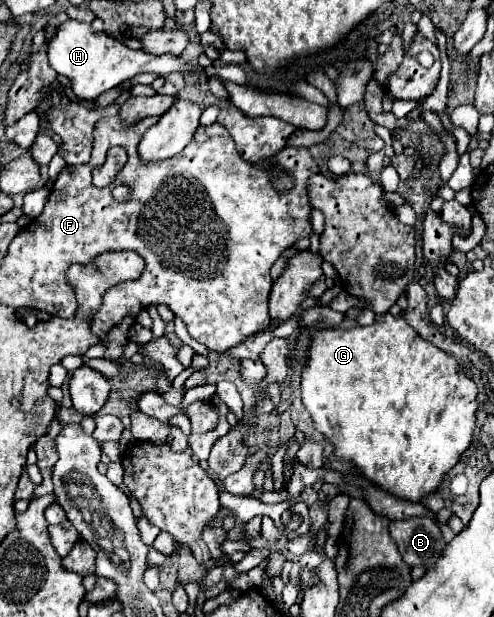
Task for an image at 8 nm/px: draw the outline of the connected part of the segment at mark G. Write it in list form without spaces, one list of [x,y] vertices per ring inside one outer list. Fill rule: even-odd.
[[[382,314],[376,316],[376,322],[372,326],[352,326],[352,328],[326,328],[318,330],[312,334],[312,346],[308,354],[308,364],[302,372],[302,404],[312,416],[314,428],[324,434],[324,440],[334,448],[334,456],[340,462],[350,462],[354,464],[360,474],[372,482],[376,488],[396,496],[396,498],[406,498],[410,502],[420,502],[424,496],[436,492],[436,488],[442,484],[444,476],[460,462],[462,454],[470,448],[472,438],[474,438],[474,428],[476,428],[476,396],[478,388],[476,384],[464,374],[464,370],[458,366],[458,362],[436,348],[432,342],[422,340],[402,316],[394,318],[392,314]]]

